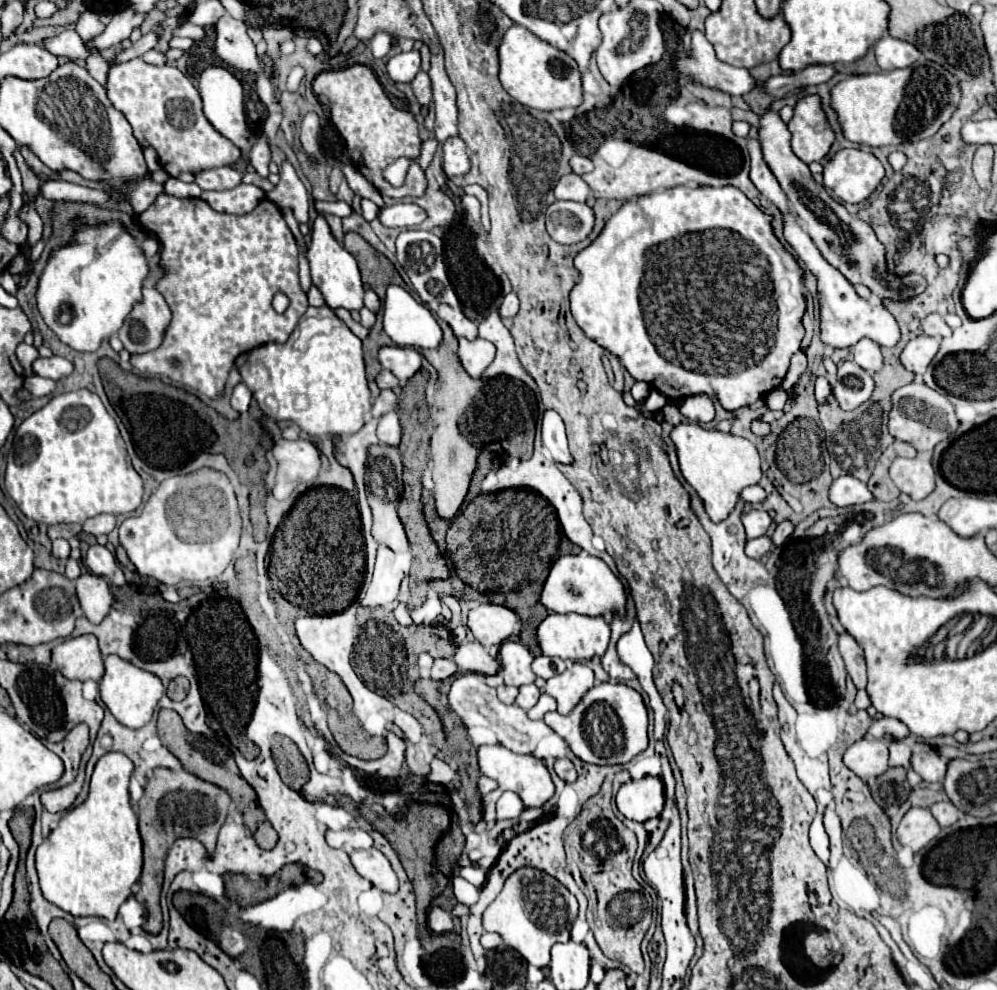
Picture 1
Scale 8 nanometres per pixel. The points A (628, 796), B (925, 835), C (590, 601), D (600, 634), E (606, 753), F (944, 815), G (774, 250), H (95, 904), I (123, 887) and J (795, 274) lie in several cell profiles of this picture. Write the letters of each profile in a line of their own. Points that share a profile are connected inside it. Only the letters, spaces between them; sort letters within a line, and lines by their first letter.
A
B
C
D
E
F
G J
H I

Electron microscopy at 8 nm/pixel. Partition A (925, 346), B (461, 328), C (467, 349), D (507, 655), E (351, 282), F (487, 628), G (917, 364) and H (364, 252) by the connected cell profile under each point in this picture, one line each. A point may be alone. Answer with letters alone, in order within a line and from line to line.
A G
B
C
D
E
F
H

